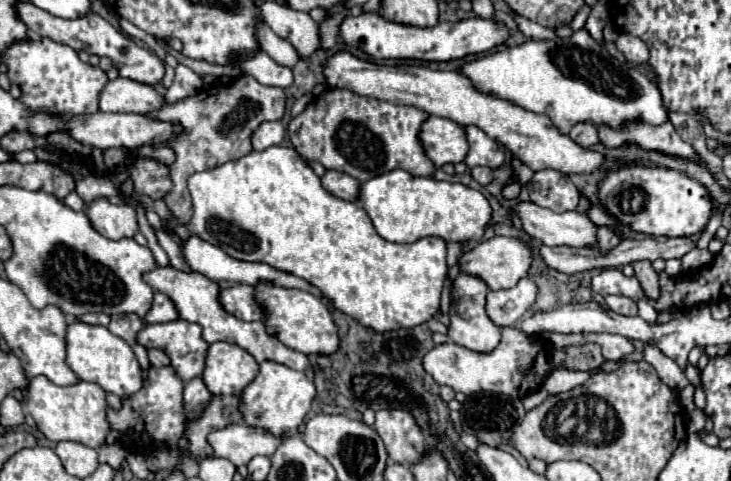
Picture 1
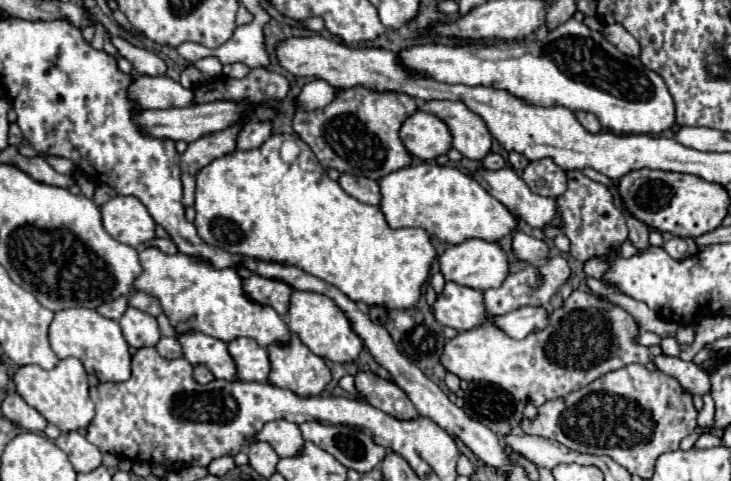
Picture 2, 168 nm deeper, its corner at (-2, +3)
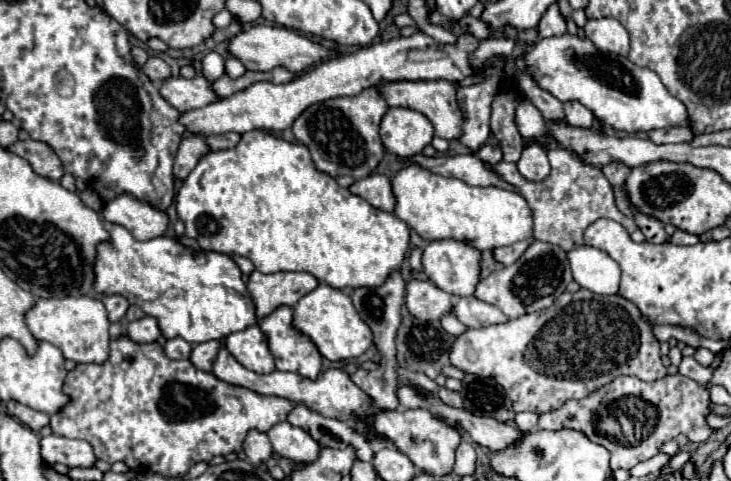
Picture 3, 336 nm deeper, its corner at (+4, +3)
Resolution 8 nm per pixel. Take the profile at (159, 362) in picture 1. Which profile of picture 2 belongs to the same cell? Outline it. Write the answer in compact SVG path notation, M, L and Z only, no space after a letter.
M162 336L160 342L156 344L156 350L160 352L160 356L164 356L164 358L168 358L168 360L182 356L182 354L180 354L180 344L178 344L176 338L164 338L164 336Z

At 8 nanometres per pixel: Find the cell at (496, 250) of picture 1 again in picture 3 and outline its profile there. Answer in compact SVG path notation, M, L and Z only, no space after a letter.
M438 240L430 242L422 252L422 266L426 276L444 292L452 296L472 296L480 280L480 252L466 242Z

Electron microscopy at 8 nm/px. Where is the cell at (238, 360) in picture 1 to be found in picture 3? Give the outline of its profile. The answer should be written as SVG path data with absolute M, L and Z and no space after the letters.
M250 326L242 332L234 332L226 338L228 352L246 368L258 374L270 374L276 370L274 356L268 348L268 340L260 326Z

